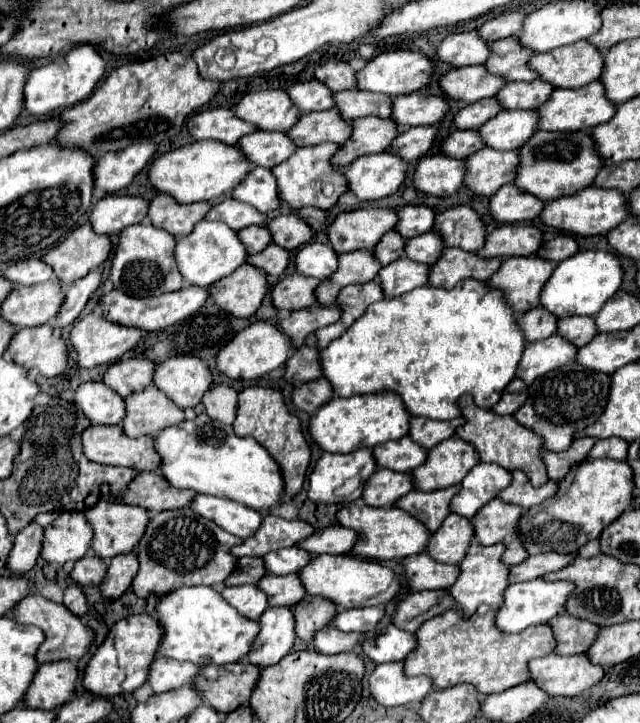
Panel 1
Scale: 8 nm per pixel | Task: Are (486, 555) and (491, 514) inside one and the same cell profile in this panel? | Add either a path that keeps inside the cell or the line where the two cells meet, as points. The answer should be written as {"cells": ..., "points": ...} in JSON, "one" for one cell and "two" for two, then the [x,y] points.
{"cells":"two","points":[[473,542],[481,546],[492,546],[493,544],[503,543],[505,551],[502,555],[502,561],[503,564],[506,564],[510,567]]}

